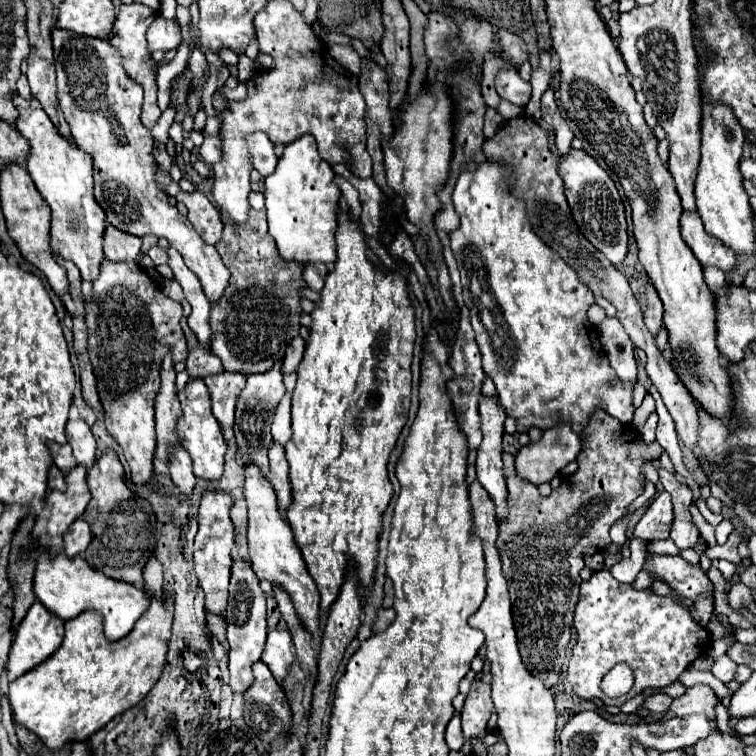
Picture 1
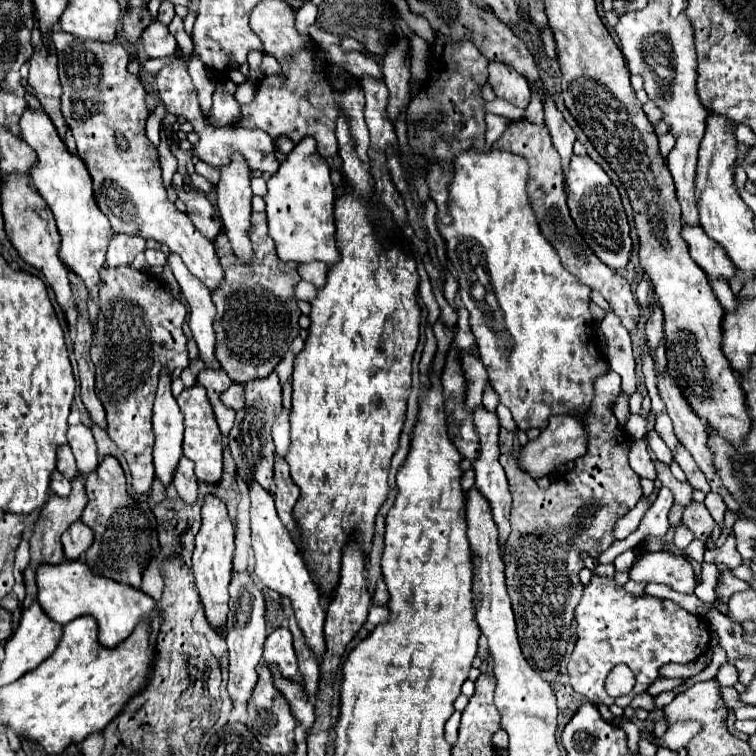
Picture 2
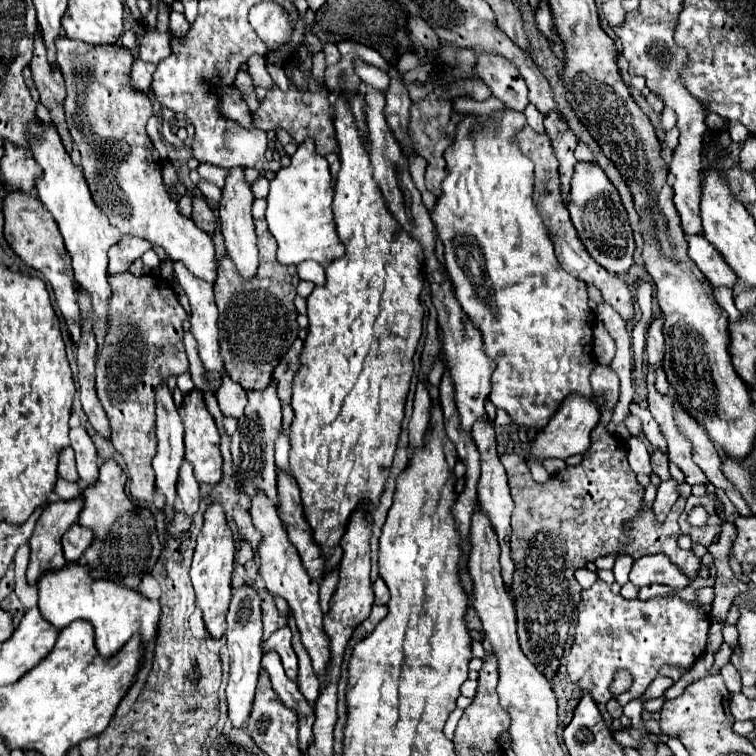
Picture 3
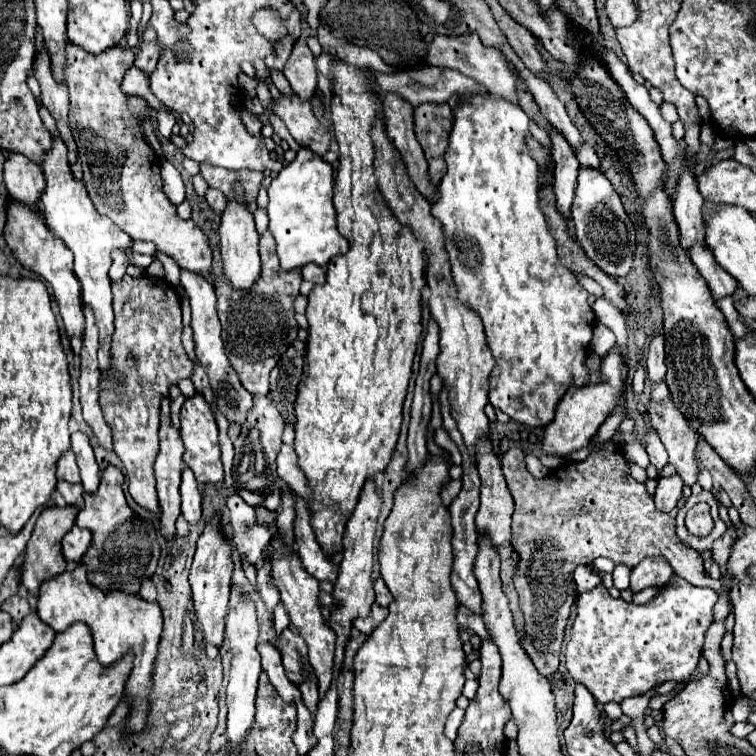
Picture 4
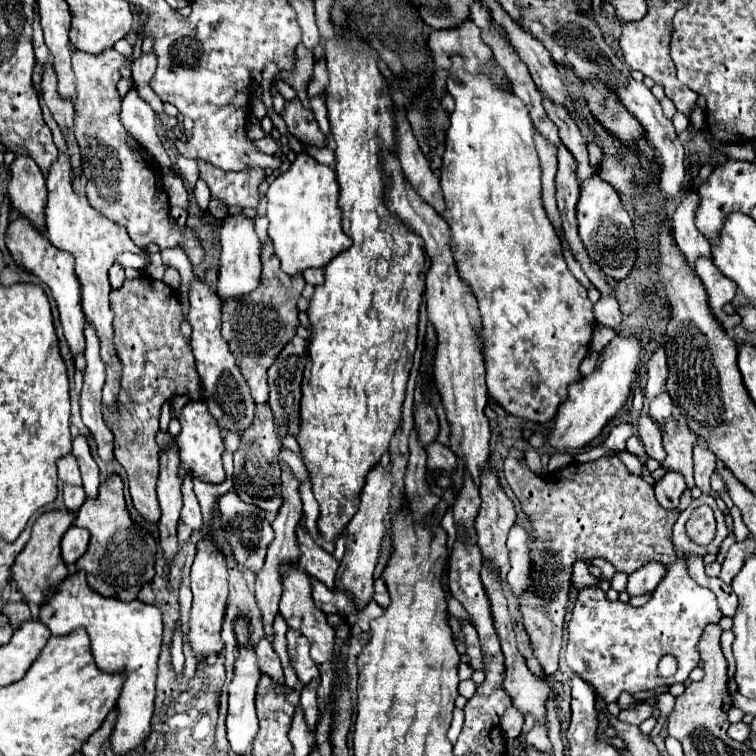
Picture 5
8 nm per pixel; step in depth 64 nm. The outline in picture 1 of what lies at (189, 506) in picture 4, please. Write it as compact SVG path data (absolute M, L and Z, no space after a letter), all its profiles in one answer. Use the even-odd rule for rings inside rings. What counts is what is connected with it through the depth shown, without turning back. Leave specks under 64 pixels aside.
M174 444L174 452L170 454L168 468L170 468L170 476L172 476L174 484L182 492L190 494L194 484L196 484L196 476L192 472L192 458L190 458L190 454L180 444Z

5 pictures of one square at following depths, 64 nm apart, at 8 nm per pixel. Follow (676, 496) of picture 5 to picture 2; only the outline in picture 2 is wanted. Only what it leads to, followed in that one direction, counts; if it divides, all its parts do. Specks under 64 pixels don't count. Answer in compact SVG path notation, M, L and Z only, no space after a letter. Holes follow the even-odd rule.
M660 488L658 492L658 498L654 500L654 504L648 508L648 512L644 514L644 518L640 520L640 526L624 540L618 540L614 544L610 544L610 548L598 558L600 564L610 564L614 562L616 556L620 556L622 552L642 544L648 536L664 536L670 528L670 522L668 522L668 512L674 504L674 496L668 488Z

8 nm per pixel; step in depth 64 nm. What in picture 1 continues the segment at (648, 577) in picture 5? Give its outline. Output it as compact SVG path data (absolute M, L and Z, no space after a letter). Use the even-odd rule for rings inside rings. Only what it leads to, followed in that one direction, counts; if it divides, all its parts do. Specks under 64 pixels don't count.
M654 556L646 560L644 570L658 574L690 600L698 600L700 596L714 598L714 584L708 580L700 564L690 564L680 556Z

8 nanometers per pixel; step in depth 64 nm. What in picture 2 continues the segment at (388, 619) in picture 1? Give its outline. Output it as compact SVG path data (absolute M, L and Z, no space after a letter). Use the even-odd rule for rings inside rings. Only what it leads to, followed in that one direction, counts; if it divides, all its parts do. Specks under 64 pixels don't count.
M372 606L364 628L366 628L368 632L372 632L378 624L384 624L388 618L390 618L390 610L388 610L388 608L384 608L384 606L380 606L380 608L378 608L378 606Z

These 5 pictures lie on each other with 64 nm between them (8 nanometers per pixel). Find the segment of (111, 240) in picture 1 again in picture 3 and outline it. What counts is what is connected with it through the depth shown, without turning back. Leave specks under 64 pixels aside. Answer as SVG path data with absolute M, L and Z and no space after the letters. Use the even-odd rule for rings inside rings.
M122 236L122 240L118 244L114 244L114 248L110 248L110 252L108 252L108 272L110 274L126 272L128 266L150 248L152 248L152 244L144 238Z

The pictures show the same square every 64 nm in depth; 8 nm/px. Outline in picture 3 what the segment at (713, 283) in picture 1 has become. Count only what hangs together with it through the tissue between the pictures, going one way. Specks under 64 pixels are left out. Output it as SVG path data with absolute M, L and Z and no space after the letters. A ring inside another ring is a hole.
M714 288L714 296L718 300L718 304L728 312L730 320L738 320L738 308L734 306L734 298L732 298L732 290L730 288Z

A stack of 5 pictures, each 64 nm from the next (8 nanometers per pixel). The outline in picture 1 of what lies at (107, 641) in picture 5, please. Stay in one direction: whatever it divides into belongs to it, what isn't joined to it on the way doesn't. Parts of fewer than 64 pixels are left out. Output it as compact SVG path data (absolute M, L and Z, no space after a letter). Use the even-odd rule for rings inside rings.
M42 552L38 556L34 572L34 594L50 612L60 616L62 620L70 620L86 608L98 610L104 616L104 632L108 640L120 640L122 636L126 636L148 608L148 598L140 588L102 576L102 572L92 570L82 556L46 556L46 552Z

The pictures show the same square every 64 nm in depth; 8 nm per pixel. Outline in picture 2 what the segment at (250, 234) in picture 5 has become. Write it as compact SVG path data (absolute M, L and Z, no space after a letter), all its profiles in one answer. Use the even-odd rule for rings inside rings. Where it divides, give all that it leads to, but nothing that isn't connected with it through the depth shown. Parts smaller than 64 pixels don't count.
M234 156L234 160L230 160L230 164L226 164L226 168L220 168L220 180L216 184L216 194L218 194L218 210L220 210L220 218L224 224L224 232L230 238L232 250L234 254L242 260L248 262L252 256L252 242L248 238L248 228L250 228L250 200L252 200L252 190L250 190L250 168L246 164L246 160L242 160L242 156Z

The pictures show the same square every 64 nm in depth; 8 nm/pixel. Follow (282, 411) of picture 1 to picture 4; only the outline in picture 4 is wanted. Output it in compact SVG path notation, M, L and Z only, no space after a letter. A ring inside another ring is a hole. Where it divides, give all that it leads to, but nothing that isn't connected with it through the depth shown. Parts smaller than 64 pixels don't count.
M286 444L280 446L276 466L278 466L278 476L286 484L290 484L290 488L294 492L298 492L306 500L306 504L310 504L310 490L306 486L306 478L304 478L302 470L296 466L296 454L294 454L292 446L286 446Z

